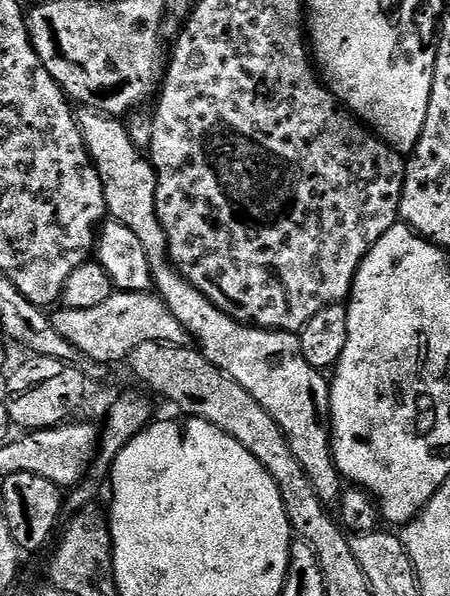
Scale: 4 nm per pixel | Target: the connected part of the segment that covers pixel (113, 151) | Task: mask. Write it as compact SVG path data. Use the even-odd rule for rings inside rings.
M83 108L77 114L78 126L82 128L82 138L86 150L94 161L102 177L102 190L106 196L106 212L113 220L128 227L140 239L154 276L153 286L162 301L180 319L187 334L194 337L197 348L215 367L226 373L280 427L292 447L292 455L304 467L316 495L327 507L338 504L342 496L344 478L336 467L334 453L330 449L330 381L319 370L310 366L308 359L300 351L298 333L285 333L279 329L260 329L232 319L210 302L191 281L187 281L170 262L170 248L164 227L156 215L156 183L158 176L149 156L133 138L130 130L117 117L100 113L97 109Z

